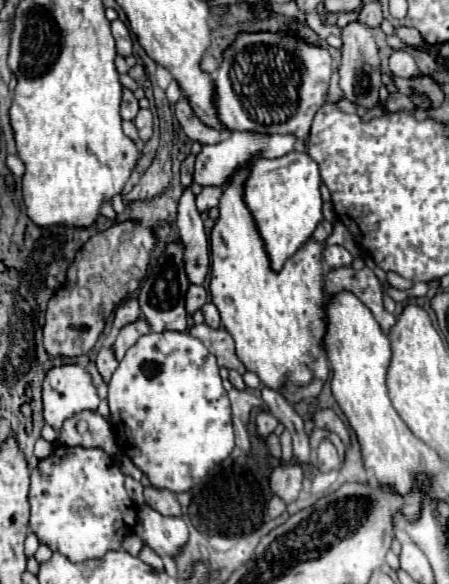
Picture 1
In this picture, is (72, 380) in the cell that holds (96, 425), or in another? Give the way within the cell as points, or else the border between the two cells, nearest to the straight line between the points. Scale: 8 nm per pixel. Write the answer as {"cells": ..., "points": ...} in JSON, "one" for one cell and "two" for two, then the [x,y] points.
{"cells":"two","points":[[58,432],[59,428],[62,428],[62,423],[66,419],[69,419],[72,415],[75,415],[80,411],[85,411],[86,409],[97,411]]}

